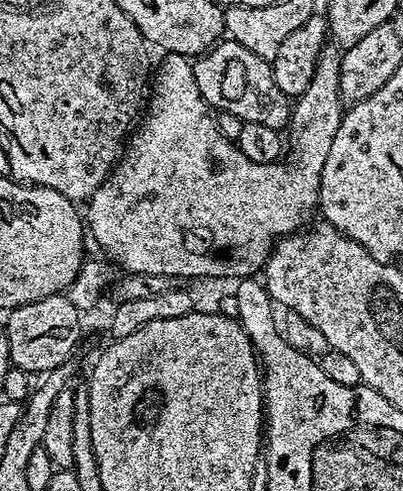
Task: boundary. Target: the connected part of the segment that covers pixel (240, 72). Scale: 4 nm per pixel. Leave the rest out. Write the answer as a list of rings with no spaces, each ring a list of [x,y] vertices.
[[[230,38],[195,60],[194,77],[209,108],[228,111],[239,119],[258,121],[279,131],[285,130],[291,122],[291,98],[282,93],[274,81],[271,64]]]

